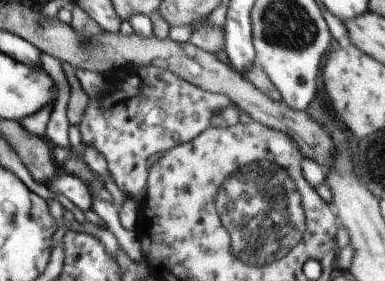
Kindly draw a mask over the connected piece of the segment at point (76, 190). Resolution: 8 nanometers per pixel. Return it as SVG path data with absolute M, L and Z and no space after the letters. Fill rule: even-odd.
M59 171L50 181L47 180L44 186L56 195L64 195L82 213L91 210L91 196L86 183L79 178Z

